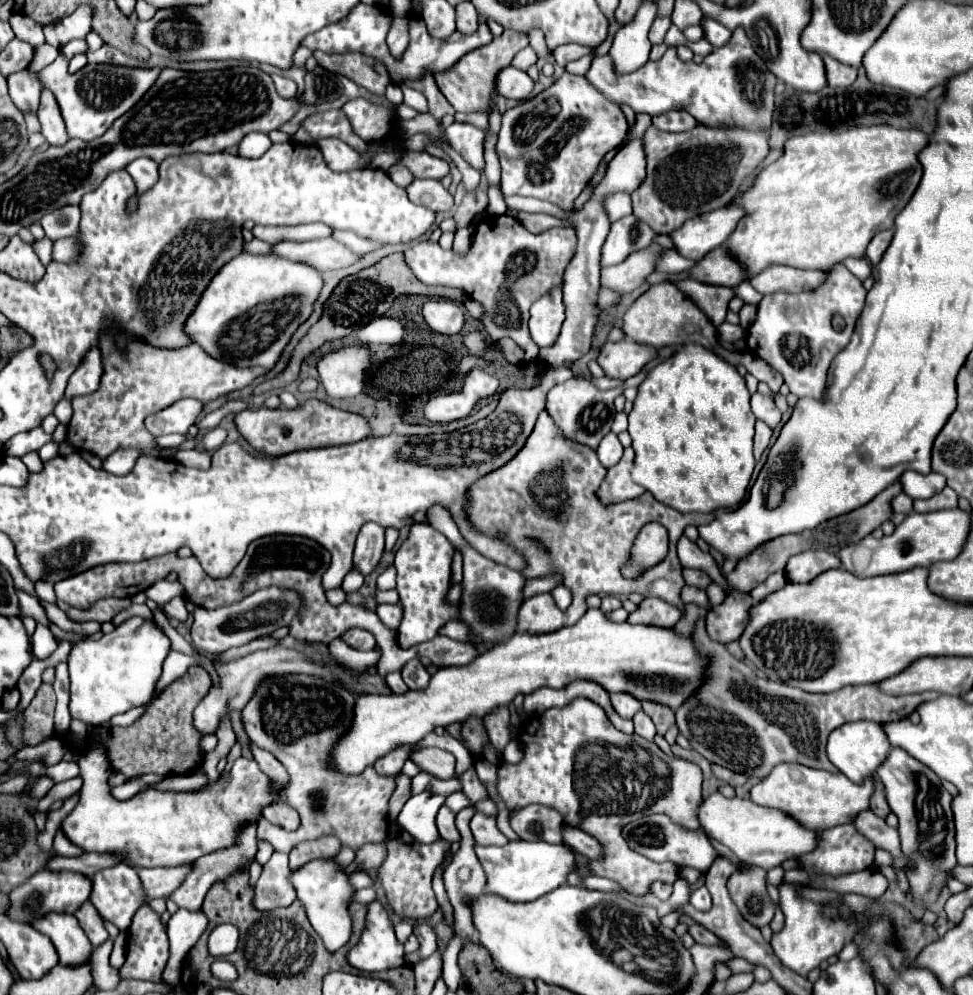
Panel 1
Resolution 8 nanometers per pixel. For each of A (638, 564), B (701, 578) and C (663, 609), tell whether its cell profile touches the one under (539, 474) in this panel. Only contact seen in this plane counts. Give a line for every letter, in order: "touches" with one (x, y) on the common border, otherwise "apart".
A: touches (632, 544)
B: touches (683, 577)
C: touches (665, 601)

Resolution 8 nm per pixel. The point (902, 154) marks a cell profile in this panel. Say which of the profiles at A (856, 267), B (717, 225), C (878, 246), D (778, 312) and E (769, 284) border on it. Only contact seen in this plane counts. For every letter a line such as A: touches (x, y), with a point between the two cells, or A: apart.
A: touches (852, 257)
B: touches (739, 221)
C: touches (873, 237)
D: touches (833, 265)
E: touches (789, 266)

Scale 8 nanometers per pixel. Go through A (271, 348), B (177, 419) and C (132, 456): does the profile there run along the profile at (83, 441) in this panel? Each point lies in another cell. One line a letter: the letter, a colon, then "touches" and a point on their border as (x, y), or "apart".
A: touches (227, 361)
B: touches (163, 409)
C: touches (124, 448)

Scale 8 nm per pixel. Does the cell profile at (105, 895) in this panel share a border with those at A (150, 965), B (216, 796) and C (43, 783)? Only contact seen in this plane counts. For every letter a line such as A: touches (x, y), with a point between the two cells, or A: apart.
A: touches (133, 917)
B: touches (131, 865)
C: apart

